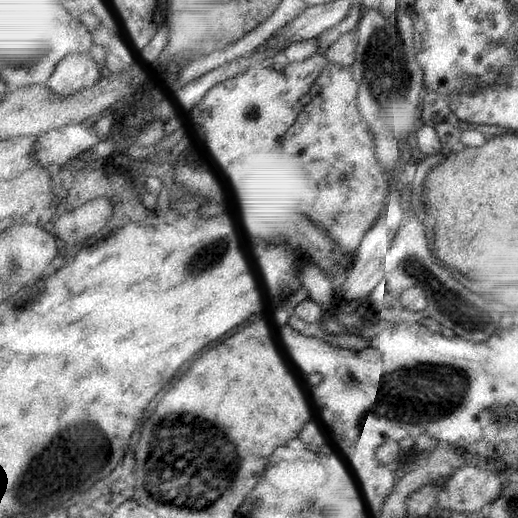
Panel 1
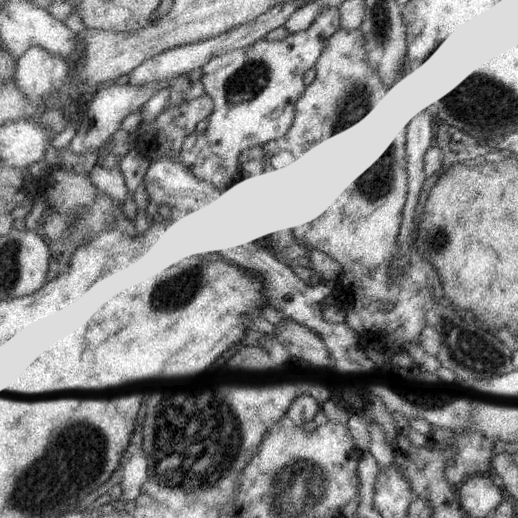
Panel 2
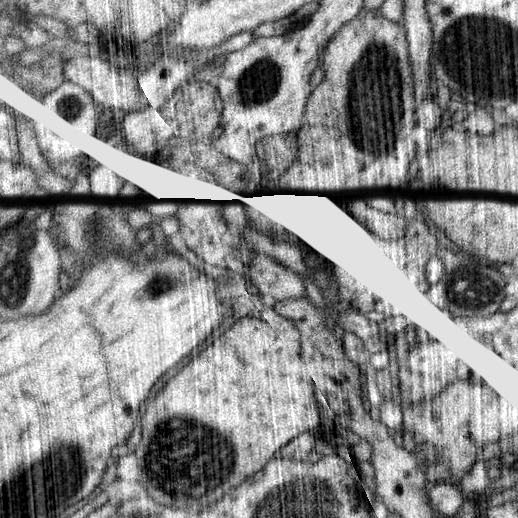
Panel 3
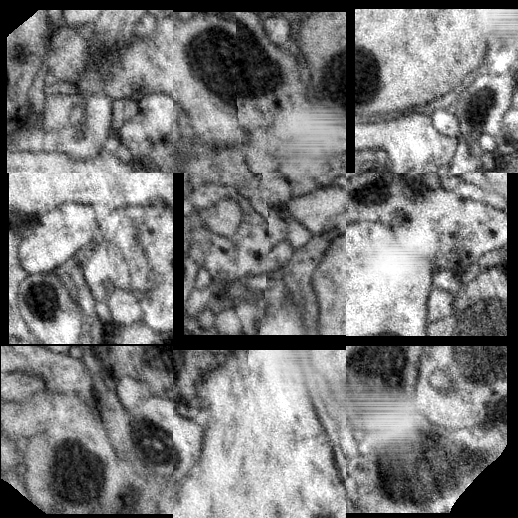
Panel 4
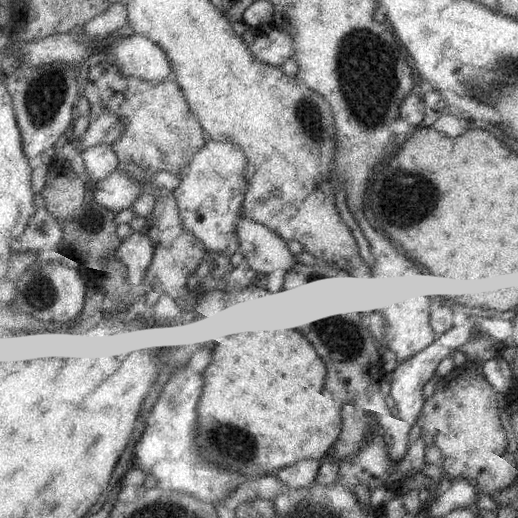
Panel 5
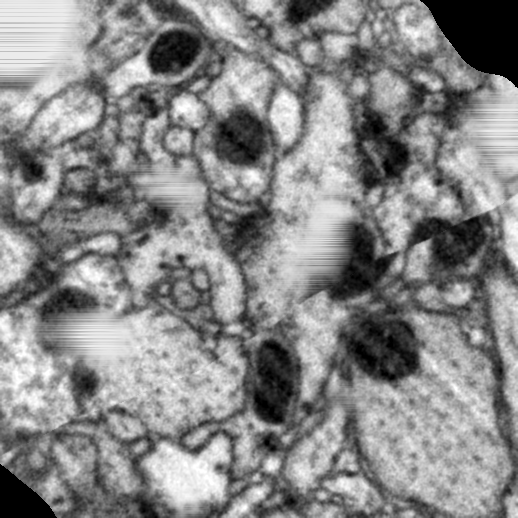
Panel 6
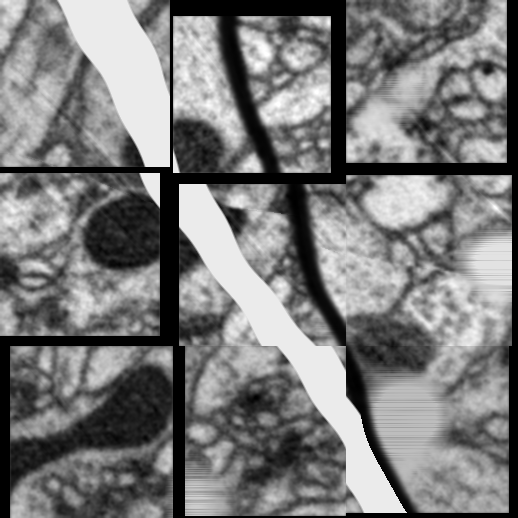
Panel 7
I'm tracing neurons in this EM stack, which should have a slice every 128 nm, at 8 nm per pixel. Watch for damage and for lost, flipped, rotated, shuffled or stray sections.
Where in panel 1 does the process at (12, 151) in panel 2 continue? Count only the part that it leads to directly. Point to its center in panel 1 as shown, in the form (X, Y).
(60, 146)

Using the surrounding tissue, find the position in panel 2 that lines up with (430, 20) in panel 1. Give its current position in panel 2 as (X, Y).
(424, 19)

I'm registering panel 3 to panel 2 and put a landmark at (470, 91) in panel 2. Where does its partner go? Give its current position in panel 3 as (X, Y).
(466, 46)

